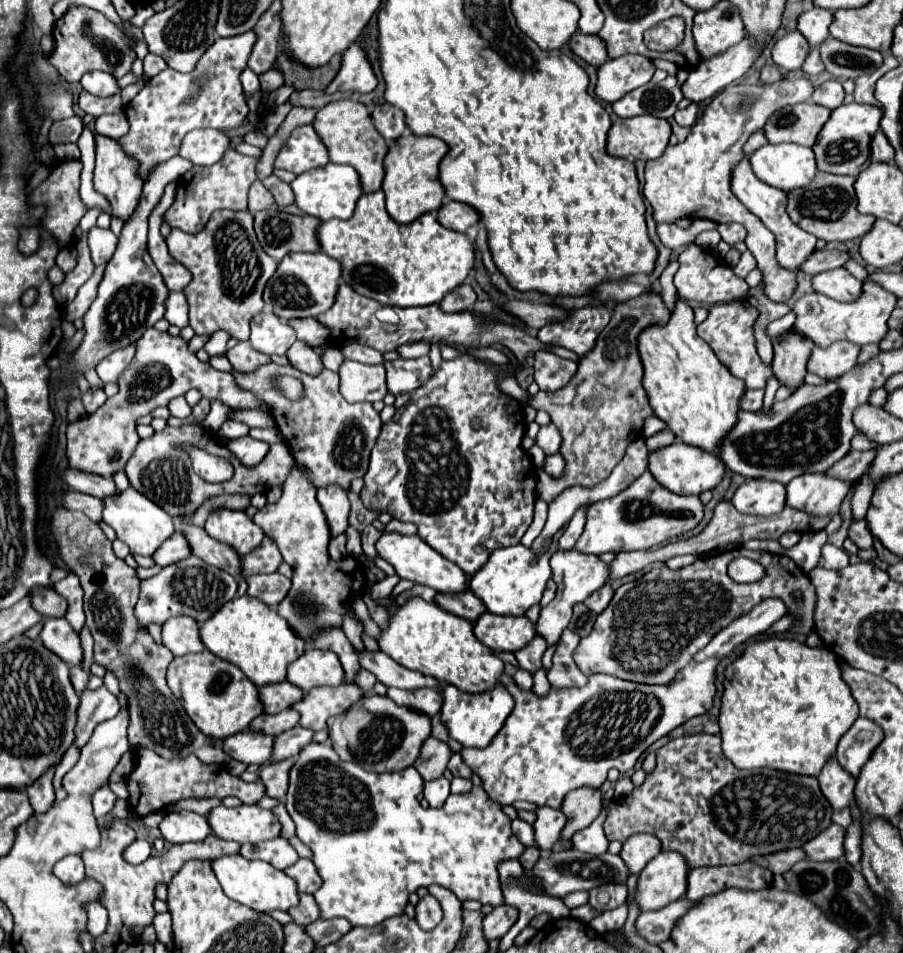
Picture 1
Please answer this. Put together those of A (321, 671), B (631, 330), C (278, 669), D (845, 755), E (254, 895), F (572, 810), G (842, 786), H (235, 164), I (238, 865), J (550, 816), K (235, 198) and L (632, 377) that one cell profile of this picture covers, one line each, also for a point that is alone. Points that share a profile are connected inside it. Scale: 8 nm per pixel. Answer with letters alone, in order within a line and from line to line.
A
B L
C
D
E I
F
G
H K
J

